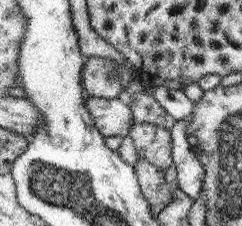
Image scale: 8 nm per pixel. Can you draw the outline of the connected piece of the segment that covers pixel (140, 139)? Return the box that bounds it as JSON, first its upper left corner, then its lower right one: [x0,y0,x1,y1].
[128,124,172,171]

